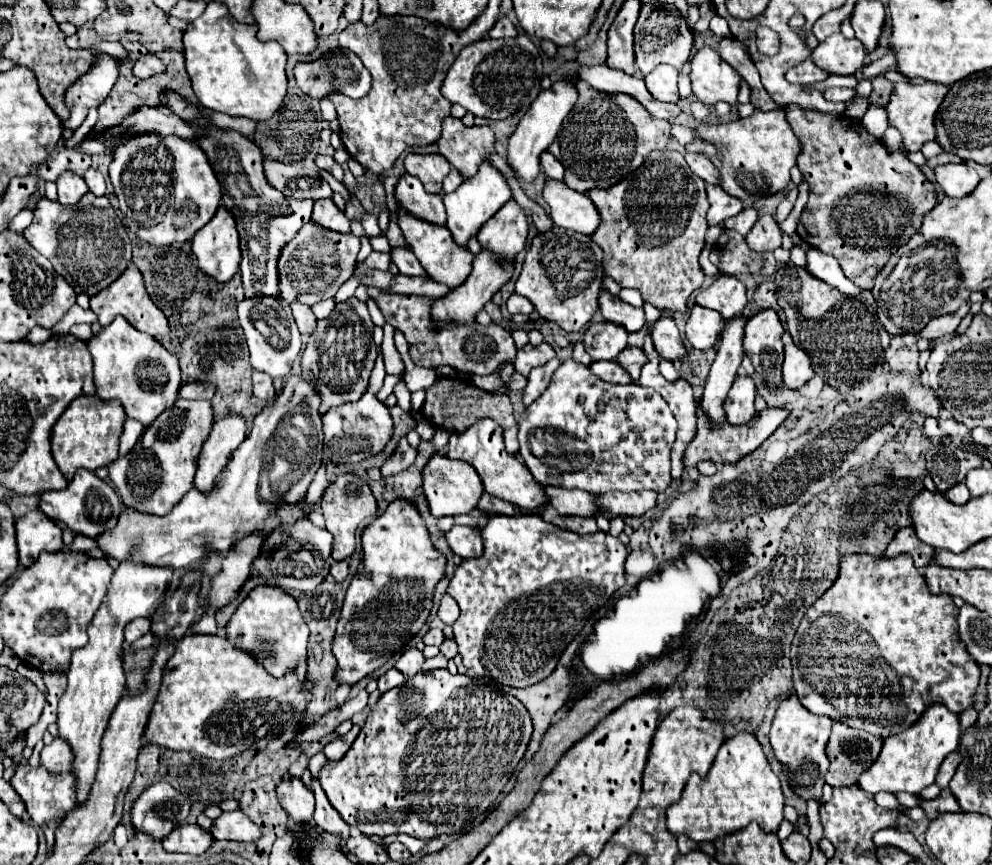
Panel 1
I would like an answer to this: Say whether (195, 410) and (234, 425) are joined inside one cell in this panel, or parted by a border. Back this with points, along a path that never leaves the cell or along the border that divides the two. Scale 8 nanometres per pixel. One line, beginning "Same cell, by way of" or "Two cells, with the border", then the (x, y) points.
Two cells, with the border (193, 488), (193, 480), (196, 474), (198, 457), (200, 456), (204, 441), (208, 438), (208, 435), (212, 430), (213, 422)

